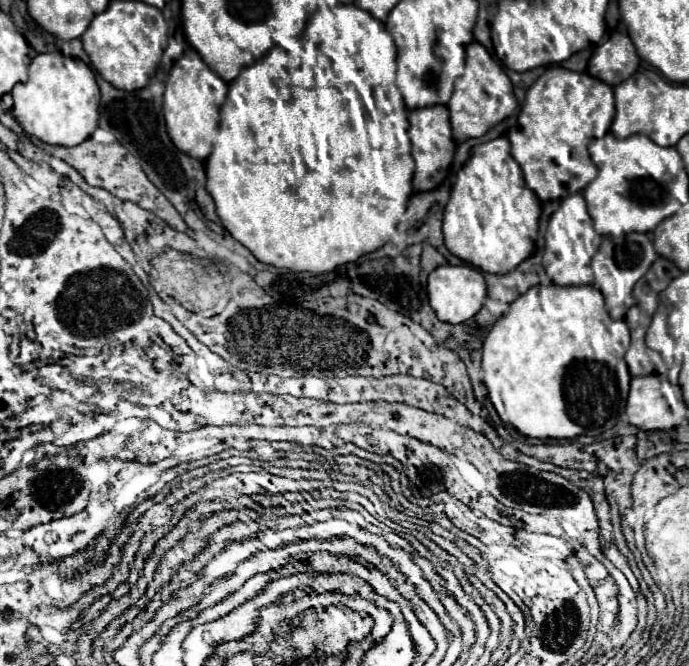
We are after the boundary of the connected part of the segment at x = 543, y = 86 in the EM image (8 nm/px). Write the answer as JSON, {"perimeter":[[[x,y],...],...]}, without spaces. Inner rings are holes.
{"perimeter":[[[549,67],[529,87],[517,127],[510,129],[507,137],[511,141],[511,155],[523,169],[525,183],[541,201],[579,193],[597,177],[587,145],[593,137],[603,137],[609,131],[614,114],[613,88],[587,72]]]}

